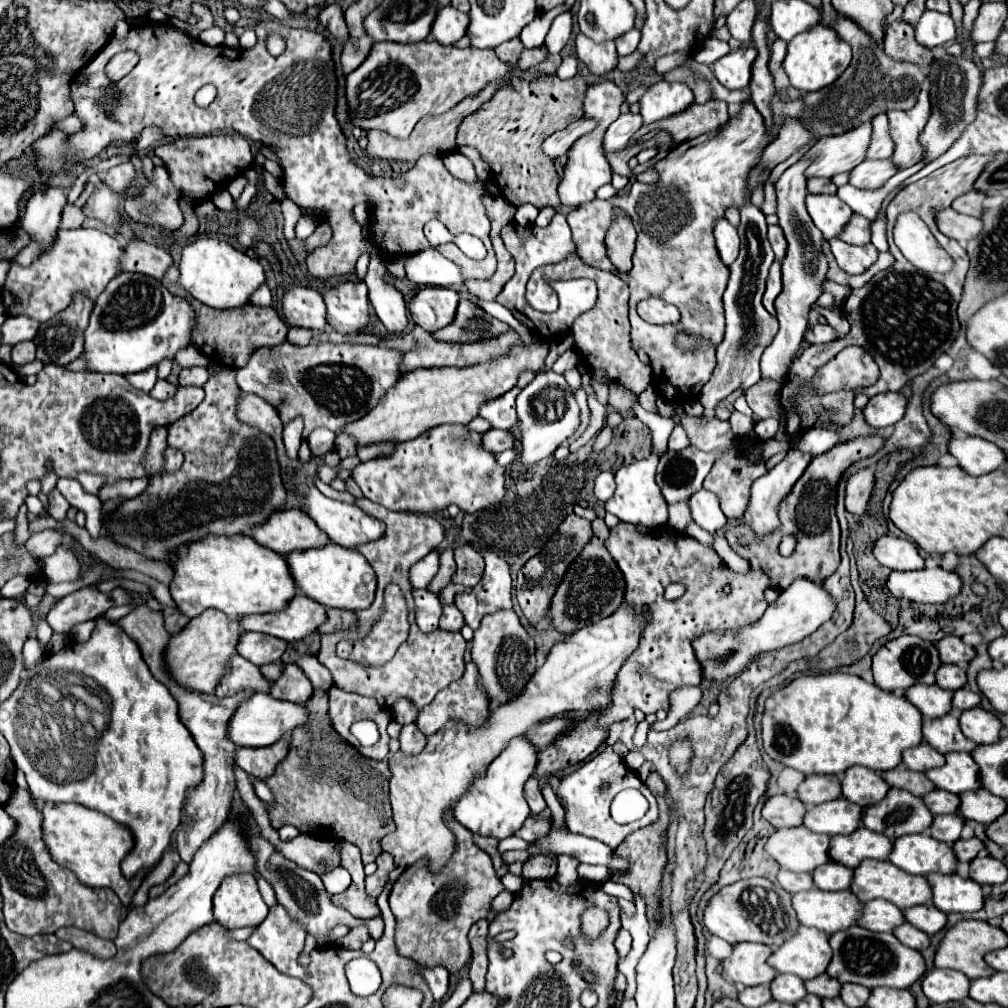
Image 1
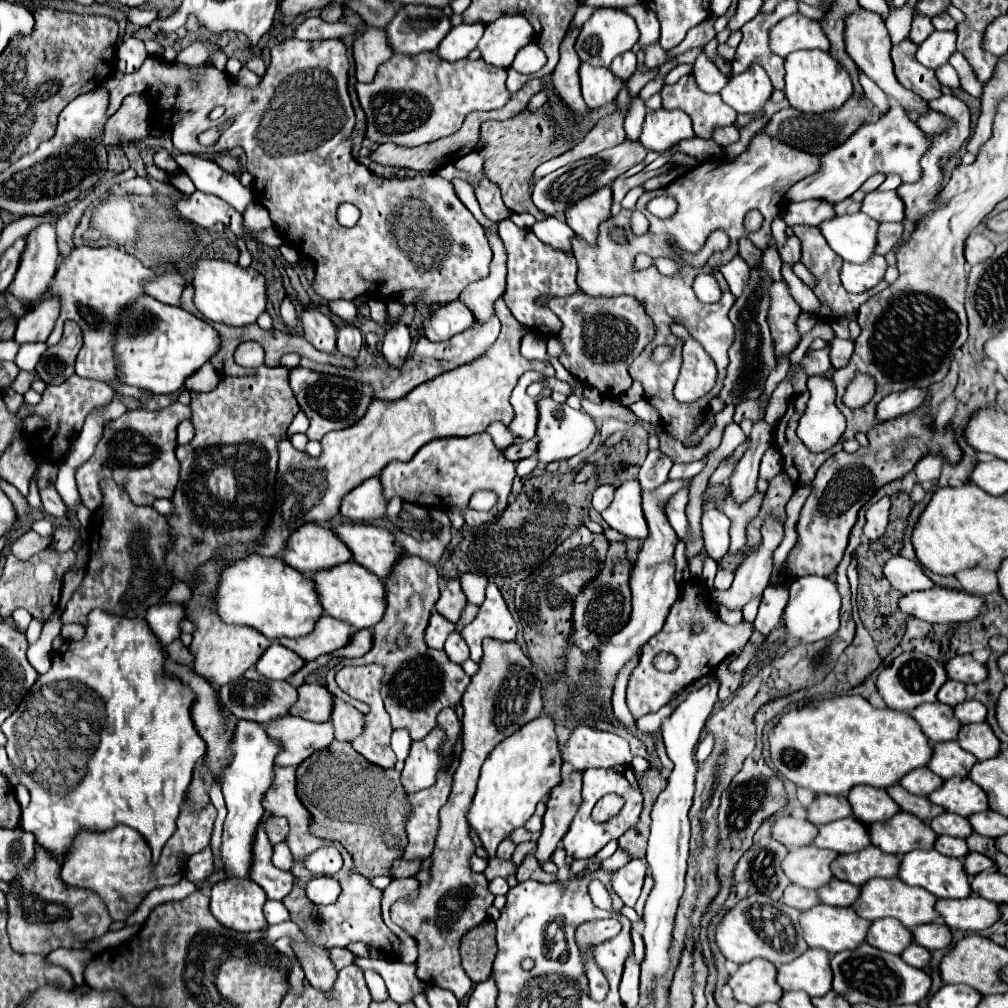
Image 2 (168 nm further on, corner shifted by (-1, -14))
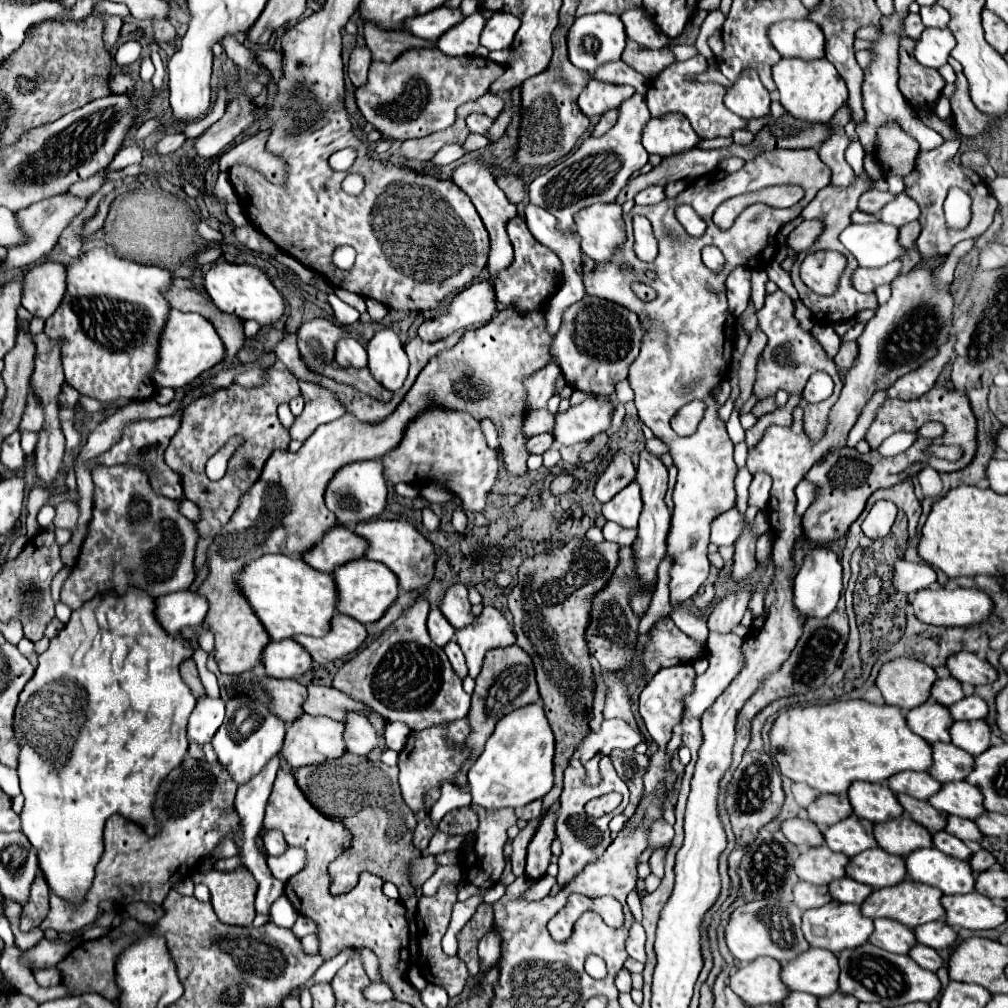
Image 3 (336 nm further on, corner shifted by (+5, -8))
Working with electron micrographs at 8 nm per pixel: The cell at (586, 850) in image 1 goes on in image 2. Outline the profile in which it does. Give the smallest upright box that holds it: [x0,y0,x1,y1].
[611,858,647,906]

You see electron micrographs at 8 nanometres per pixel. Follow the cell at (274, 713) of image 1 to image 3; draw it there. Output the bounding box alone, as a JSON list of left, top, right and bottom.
[283,714,347,768]

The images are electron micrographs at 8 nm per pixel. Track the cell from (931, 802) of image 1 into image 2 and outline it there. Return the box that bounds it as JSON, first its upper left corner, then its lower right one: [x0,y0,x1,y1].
[929,812,973,838]

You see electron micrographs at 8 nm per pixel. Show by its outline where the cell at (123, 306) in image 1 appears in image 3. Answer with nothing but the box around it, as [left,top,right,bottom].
[153,310,225,390]

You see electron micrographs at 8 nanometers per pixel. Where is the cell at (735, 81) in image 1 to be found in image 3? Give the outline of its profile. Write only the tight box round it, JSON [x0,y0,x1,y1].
[725,68,771,120]

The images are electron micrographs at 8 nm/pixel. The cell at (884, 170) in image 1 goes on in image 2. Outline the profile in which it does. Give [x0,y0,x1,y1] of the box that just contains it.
[861,188,905,222]

